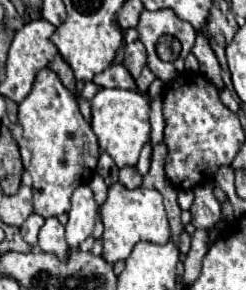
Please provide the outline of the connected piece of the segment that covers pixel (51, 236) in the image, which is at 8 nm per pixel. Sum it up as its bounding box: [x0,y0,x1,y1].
[39,217,71,261]

